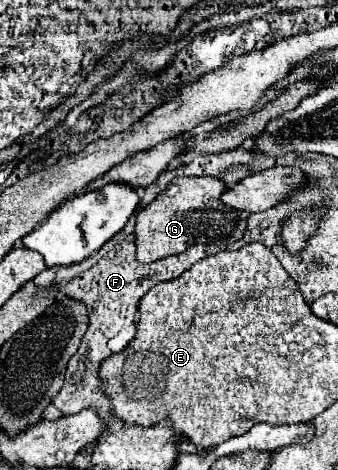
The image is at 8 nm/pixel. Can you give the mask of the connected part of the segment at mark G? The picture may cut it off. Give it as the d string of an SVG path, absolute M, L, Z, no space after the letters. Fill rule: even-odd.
M175 177L167 189L153 199L153 203L135 213L133 235L137 261L153 263L169 255L179 255L197 243L215 243L219 249L231 249L231 245L243 237L247 217L219 201L223 191L225 183L213 177Z

